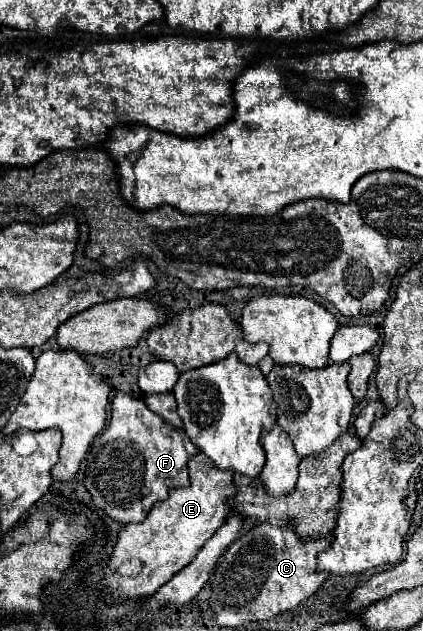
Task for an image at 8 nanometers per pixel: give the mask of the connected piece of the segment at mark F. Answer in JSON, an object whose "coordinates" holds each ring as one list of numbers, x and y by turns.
{"coordinates":[[117,394,111,404,111,420,109,426,99,434,93,444,87,450,85,456,85,488,93,496,93,502,97,508,105,510,111,518,129,524,129,522,139,522,133,520,133,516,145,516,155,502,161,502,167,498,171,488,177,486,187,486,189,476,187,476,187,460,195,456,199,450,193,446,187,438,187,434,181,430,183,422,177,414,177,402,173,394,149,394,143,398,133,398,129,394]]}

